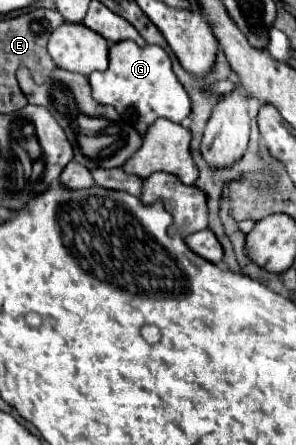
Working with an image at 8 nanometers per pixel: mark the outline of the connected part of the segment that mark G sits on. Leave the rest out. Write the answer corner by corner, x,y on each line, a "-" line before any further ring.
133,40
115,42
109,48
109,68
105,72
89,74
93,98
99,104
111,104
121,118
131,124
141,136
157,118
183,122
191,112
191,102
181,82
177,80
167,52
157,44
139,48

